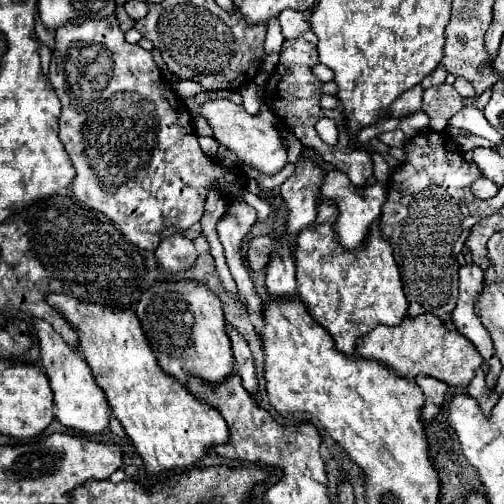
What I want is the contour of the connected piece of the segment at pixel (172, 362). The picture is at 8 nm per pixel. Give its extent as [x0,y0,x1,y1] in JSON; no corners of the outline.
[137,280,233,384]

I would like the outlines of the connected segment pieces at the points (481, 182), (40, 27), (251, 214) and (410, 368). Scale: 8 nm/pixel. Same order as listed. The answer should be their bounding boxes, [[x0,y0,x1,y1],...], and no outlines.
[[471,178,499,198],[35,14,55,48],[217,202,263,314],[357,314,487,388]]

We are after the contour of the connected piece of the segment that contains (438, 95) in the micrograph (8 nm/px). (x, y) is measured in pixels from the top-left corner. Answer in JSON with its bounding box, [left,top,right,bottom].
[421,84,461,132]

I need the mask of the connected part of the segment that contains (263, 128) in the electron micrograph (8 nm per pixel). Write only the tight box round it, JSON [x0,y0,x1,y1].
[191,98,287,174]

